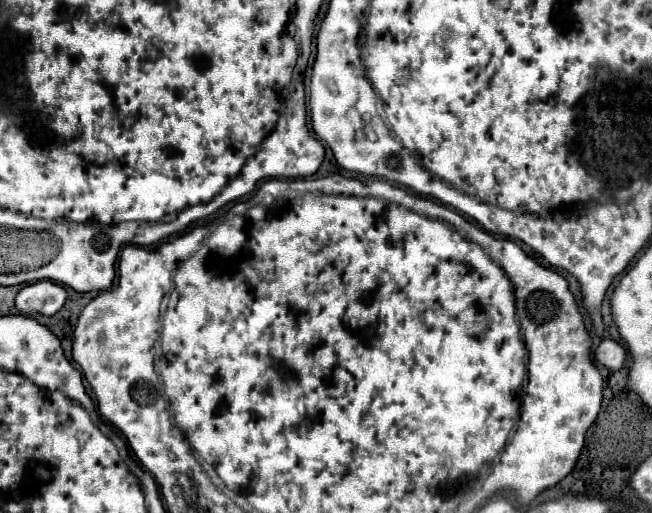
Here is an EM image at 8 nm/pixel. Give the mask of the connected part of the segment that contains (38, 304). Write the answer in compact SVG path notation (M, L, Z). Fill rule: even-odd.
M50 280L24 286L16 296L16 308L22 314L44 314L54 316L66 302L66 290Z

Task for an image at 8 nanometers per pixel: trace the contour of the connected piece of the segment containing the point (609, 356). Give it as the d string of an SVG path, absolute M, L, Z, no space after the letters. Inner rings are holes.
M612 338L602 340L602 344L596 348L596 360L606 366L608 370L622 370L626 366L628 354L626 350Z

